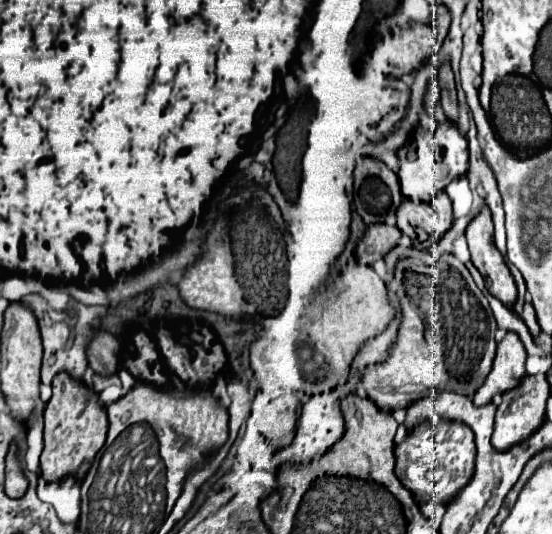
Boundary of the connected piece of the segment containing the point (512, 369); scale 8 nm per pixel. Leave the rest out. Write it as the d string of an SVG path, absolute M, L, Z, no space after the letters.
M506 332L504 338L498 342L496 358L492 364L490 374L486 376L484 384L476 390L472 402L486 404L492 400L494 394L502 394L504 390L514 388L522 376L526 376L526 350L514 332Z

